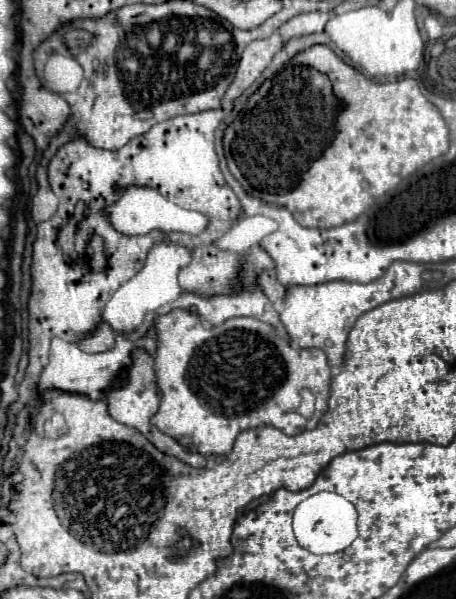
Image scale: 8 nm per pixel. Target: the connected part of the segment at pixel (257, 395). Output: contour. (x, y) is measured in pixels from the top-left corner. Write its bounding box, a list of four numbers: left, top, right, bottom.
[150,308,330,456]

